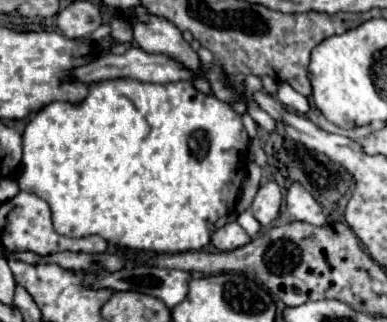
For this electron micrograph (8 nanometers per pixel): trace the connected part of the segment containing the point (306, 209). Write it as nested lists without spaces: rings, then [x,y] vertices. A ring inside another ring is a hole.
[[[300,184],[290,186],[288,196],[286,196],[286,206],[292,220],[302,220],[314,226],[322,226],[328,222],[328,216],[322,212],[320,204]]]

